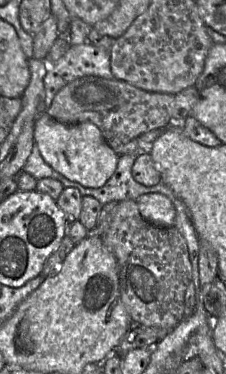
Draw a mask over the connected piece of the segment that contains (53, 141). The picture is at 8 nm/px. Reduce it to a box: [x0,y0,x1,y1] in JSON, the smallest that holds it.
[33,112,120,188]

